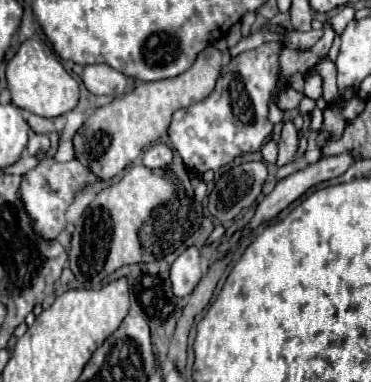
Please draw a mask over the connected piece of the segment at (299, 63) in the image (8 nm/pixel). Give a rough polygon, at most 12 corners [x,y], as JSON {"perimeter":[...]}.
{"perimeter":[[333,28],[309,50],[279,50],[277,90],[327,56]]}

